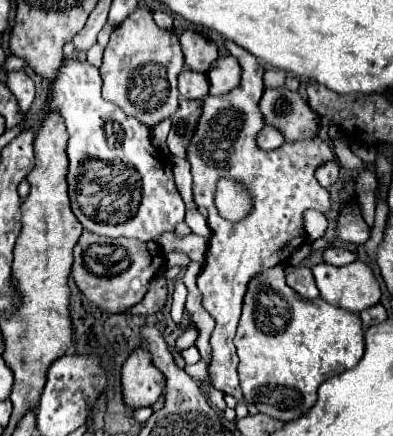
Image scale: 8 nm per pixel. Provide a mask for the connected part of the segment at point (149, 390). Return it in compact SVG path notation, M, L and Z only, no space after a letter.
M139 347L127 357L121 371L121 387L125 403L133 409L149 407L161 397L165 375L151 363L151 353L147 349Z

